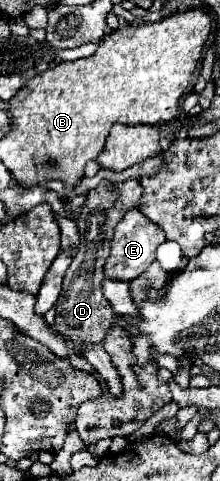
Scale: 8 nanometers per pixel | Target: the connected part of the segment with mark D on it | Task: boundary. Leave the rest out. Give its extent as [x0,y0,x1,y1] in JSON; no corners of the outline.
[54,178,142,356]

